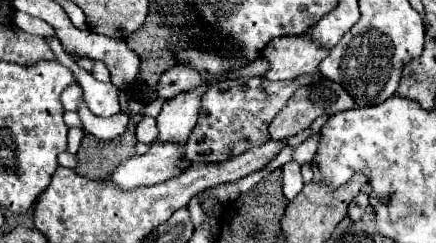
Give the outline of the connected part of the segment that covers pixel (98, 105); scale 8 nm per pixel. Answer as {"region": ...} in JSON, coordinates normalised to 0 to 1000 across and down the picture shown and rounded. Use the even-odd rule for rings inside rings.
{"region":[[[110,160],[115,193],[124,202],[128,243],[142,267],[156,267],[156,284],[165,284],[174,333],[188,350],[193,366],[193,416],[202,432],[202,449],[225,473],[225,481],[257,481],[266,465],[275,465],[275,432],[271,432],[271,366],[257,342],[234,342],[220,333],[202,292],[193,292],[188,276],[179,276],[179,259],[147,218],[142,185],[133,160]]]}

